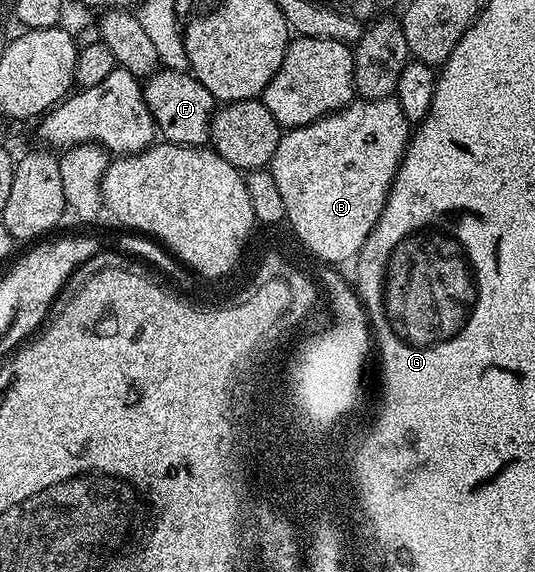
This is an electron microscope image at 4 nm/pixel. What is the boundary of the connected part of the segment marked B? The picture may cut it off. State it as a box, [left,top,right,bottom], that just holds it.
[269,98,412,266]

